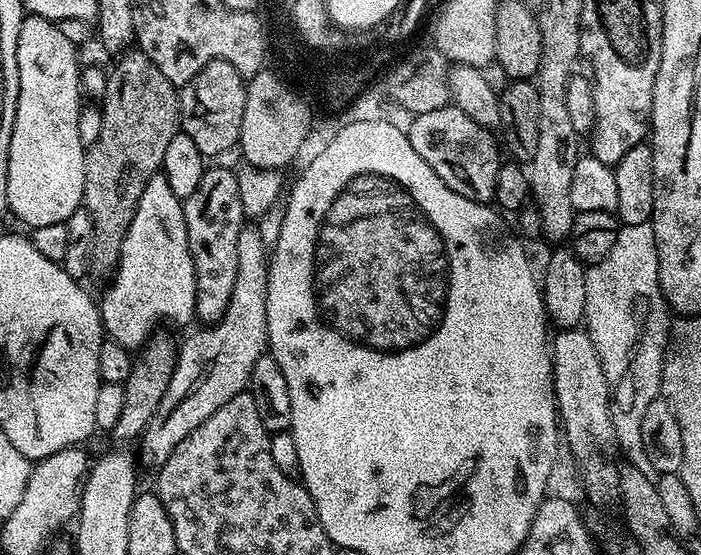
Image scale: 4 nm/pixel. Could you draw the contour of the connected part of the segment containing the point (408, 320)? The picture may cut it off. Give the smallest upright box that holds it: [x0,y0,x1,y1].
[316,176,446,352]

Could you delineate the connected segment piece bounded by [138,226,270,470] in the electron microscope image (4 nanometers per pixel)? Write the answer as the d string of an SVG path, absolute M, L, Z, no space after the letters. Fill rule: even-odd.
M245 226L238 234L238 278L234 278L234 294L230 294L230 306L226 306L226 314L224 317L211 326L205 327L204 332L196 332L183 345L179 345L176 354L176 369L170 378L170 386L166 390L166 394L162 394L162 402L158 402L158 410L154 414L154 418L150 418L147 428L144 429L139 437L138 445L140 444L140 456L138 452L138 460L141 465L149 464L152 470L159 469L160 465L166 462L166 458L170 458L170 454L178 446L178 442L182 442L188 437L194 429L202 422L206 422L206 418L210 418L210 414L214 414L214 410L218 410L222 406L226 406L226 402L230 402L230 398L234 398L238 393L245 391L249 387L252 371L254 370L254 362L258 362L258 358L265 355L268 348L268 327L266 326L266 290L268 289L268 264L270 261L270 252L265 248L263 242L265 237L259 235L252 229L252 226Z

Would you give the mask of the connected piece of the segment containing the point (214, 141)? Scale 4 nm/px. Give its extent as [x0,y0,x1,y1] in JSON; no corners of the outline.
[178,60,246,158]

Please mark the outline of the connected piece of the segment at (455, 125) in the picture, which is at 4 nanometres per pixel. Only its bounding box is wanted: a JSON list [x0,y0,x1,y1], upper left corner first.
[406,106,502,202]

